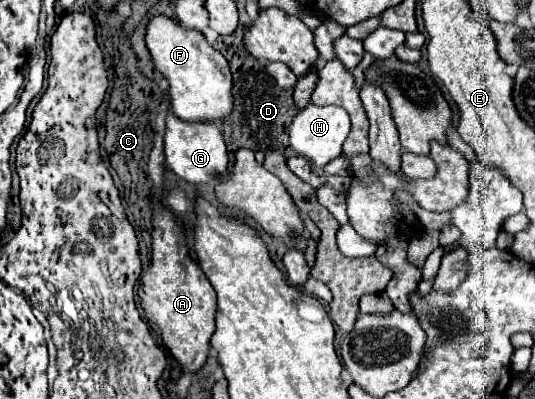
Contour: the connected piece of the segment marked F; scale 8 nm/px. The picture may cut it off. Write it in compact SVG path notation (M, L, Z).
M165 16L151 18L147 26L147 48L155 68L169 80L173 114L185 122L219 122L233 112L233 82L229 62L205 40L203 34L179 26Z

